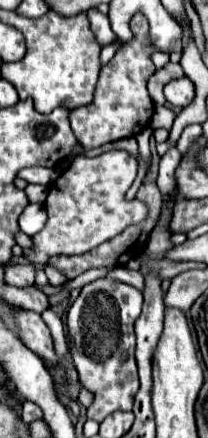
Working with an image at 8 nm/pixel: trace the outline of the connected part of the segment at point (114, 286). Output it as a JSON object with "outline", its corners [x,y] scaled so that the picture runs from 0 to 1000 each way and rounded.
{"outline":[[[534,632],[466,637],[409,651],[322,715],[322,760],[341,774],[341,811],[380,847],[380,870],[438,884],[457,916],[418,934],[418,952],[495,961],[553,938],[630,938],[668,861],[649,833],[649,760],[639,737],[678,715],[688,674],[668,660],[543,642]]]}

